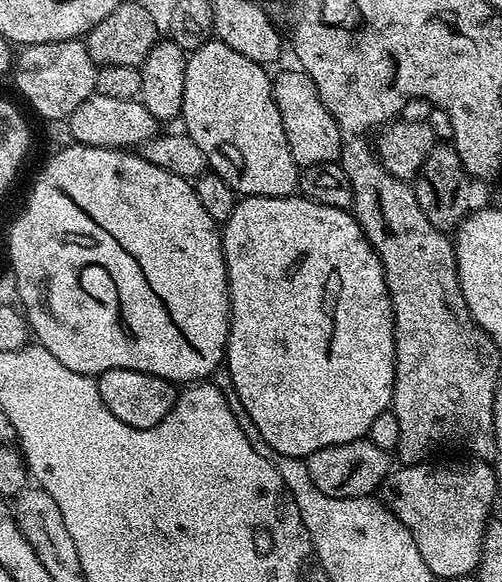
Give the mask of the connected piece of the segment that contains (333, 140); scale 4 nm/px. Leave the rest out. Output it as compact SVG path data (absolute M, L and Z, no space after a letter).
M292 67L286 73L273 77L273 98L279 107L279 119L283 119L283 131L287 135L287 147L291 147L291 159L299 167L308 167L336 162L341 156L341 132L331 119L331 111L323 107L319 91L313 80Z

